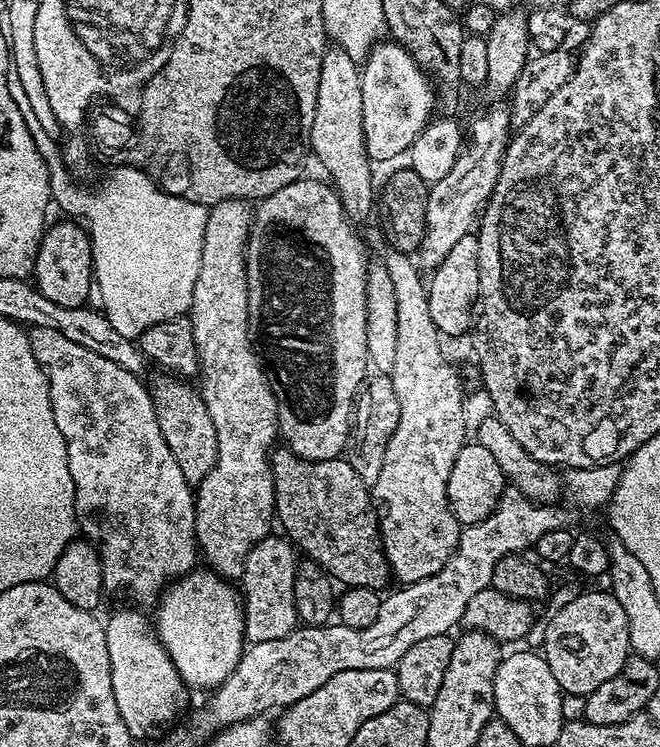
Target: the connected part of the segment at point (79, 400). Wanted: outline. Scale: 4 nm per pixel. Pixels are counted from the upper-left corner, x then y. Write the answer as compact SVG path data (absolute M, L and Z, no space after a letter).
M28 328L28 341L30 350L34 350L34 356L38 358L38 366L48 379L50 390L50 402L54 410L54 422L58 422L58 430L62 430L62 438L66 442L66 454L70 466L70 478L74 478L74 498L76 499L76 522L83 539L96 549L100 556L101 570L104 575L104 587L110 593L125 592L132 600L137 600L137 605L144 606L147 600L155 601L173 582L193 571L198 561L198 545L196 543L196 501L194 488L188 484L182 476L181 467L174 460L174 455L162 436L161 427L158 426L158 418L155 417L154 402L149 385L141 377L130 374L130 370L122 370L110 358L102 358L102 354L94 354L94 350L86 350L86 346L78 346L78 342L70 342L58 330L46 330L45 328Z

